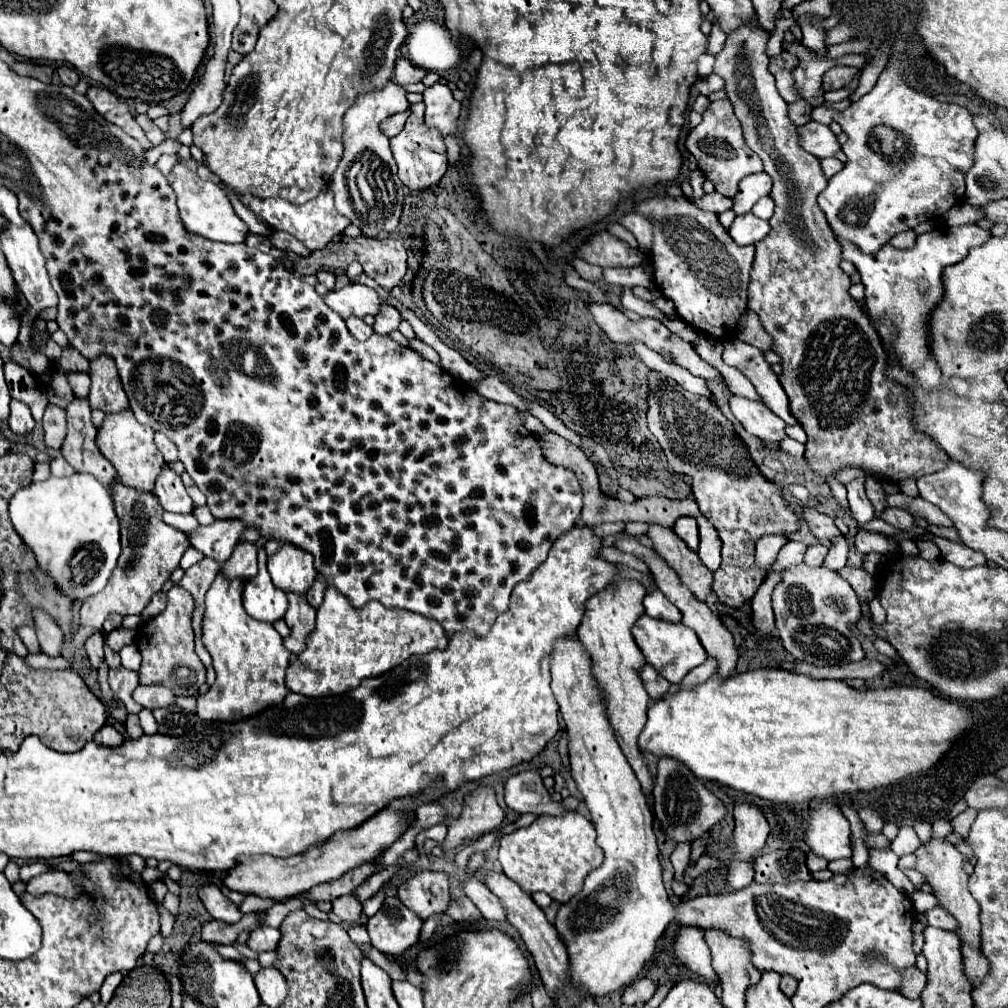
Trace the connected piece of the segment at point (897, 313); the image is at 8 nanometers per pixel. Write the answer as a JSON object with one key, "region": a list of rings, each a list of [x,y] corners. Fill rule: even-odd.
{"region":[[[956,226],[948,228],[944,232],[932,230],[926,234],[920,234],[916,244],[910,250],[898,250],[890,244],[882,246],[876,254],[862,254],[858,252],[858,246],[852,242],[842,242],[842,238],[836,238],[842,248],[842,260],[848,260],[856,266],[860,280],[866,288],[866,308],[872,316],[872,324],[878,330],[880,338],[884,342],[894,340],[894,350],[900,358],[900,362],[920,378],[920,386],[930,390],[936,388],[938,382],[942,382],[942,374],[938,364],[934,362],[934,356],[928,348],[928,316],[932,308],[940,302],[944,286],[942,286],[942,270],[950,264],[956,264],[966,258],[968,250],[974,246],[980,246],[990,238],[990,232],[976,226]],[[890,330],[898,330],[898,338],[892,338]]]}

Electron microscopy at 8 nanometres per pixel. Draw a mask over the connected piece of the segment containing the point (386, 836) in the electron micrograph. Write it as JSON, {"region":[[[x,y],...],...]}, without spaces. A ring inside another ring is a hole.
{"region":[[[414,798],[394,800],[386,810],[382,810],[380,814],[366,820],[360,828],[354,828],[348,832],[338,832],[328,842],[324,842],[320,846],[312,846],[310,850],[306,850],[304,854],[298,854],[298,856],[290,856],[290,858],[274,858],[274,856],[238,858],[238,864],[234,868],[230,868],[230,872],[226,874],[222,884],[228,890],[234,890],[234,892],[240,892],[246,896],[252,894],[252,896],[260,896],[260,898],[270,898],[276,902],[304,894],[312,886],[336,880],[344,872],[378,856],[380,850],[390,848],[404,834],[404,826],[400,824],[400,818],[414,814],[412,808],[408,808],[408,810],[400,810],[400,808],[404,808],[412,802],[414,802]]]}

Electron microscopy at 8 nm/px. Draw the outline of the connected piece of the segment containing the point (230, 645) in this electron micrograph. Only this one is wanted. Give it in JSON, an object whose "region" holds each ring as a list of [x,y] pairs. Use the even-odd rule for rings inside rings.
{"region":[[[218,574],[206,592],[202,640],[212,656],[216,682],[206,694],[196,698],[196,714],[204,722],[240,722],[242,718],[252,718],[282,702],[288,694],[284,674],[290,652],[284,648],[282,636],[272,624],[254,620],[246,614],[242,606],[242,588],[244,580],[226,580]]]}

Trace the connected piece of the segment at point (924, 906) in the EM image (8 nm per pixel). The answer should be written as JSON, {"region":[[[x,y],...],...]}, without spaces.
{"region":[[[916,891],[911,898],[915,909],[919,913],[931,910],[937,905],[937,899],[932,893]]]}

